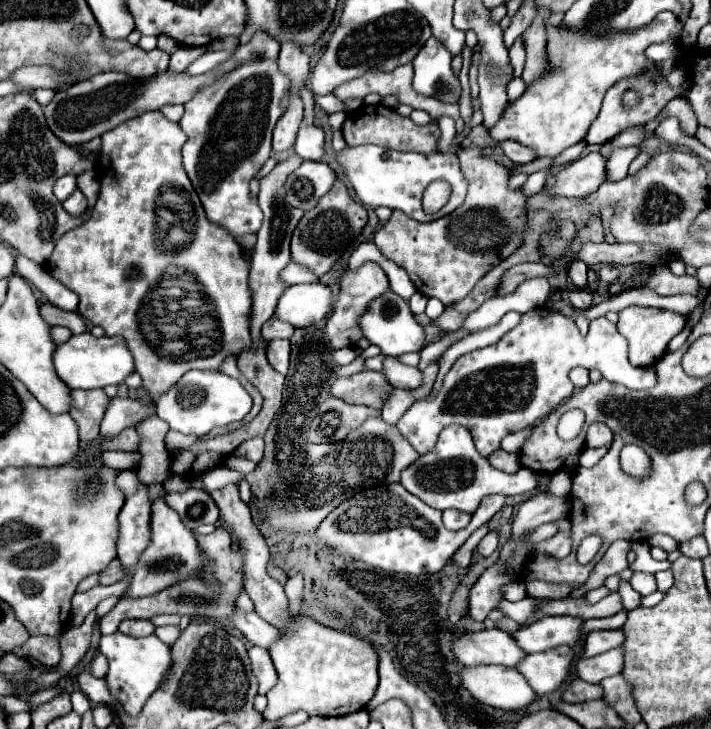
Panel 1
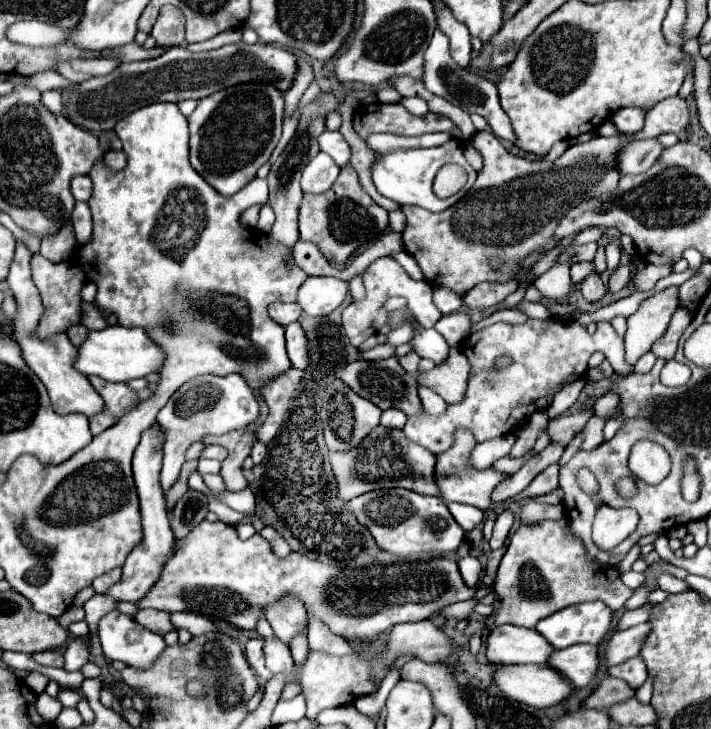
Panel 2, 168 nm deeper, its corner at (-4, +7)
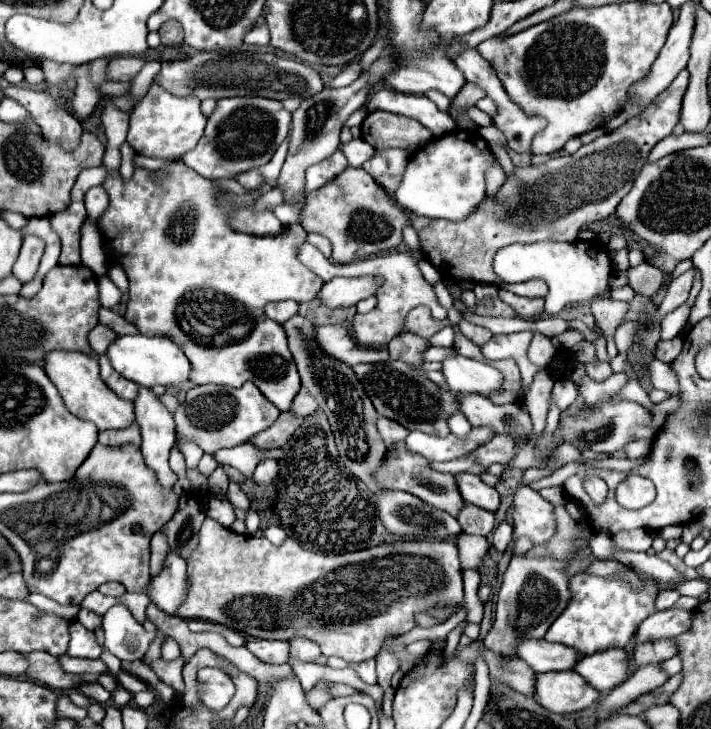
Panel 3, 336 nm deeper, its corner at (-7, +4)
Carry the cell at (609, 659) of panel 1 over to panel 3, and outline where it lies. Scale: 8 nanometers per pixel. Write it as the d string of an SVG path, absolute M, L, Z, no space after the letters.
M669 608L663 612L655 612L647 620L643 620L635 632L635 644L655 642L661 638L675 638L685 632L691 622L691 612L681 608Z

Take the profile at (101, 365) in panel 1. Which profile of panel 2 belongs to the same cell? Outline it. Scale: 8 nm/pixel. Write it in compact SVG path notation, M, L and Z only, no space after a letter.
M112 325L102 331L90 331L88 339L78 349L76 369L84 375L98 375L106 381L130 381L138 377L146 377L150 373L160 371L166 353L160 345L156 345L144 329L128 329L120 325Z

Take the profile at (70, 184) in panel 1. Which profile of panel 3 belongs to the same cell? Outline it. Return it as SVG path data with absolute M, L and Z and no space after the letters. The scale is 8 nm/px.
M101 186L89 188L89 192L85 194L85 208L87 208L87 214L91 220L97 220L97 216L107 208L107 204L109 204L109 200Z

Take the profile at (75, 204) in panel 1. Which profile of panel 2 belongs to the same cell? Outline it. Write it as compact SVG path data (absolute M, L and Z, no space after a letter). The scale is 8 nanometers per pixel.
M76 203L74 213L72 213L72 223L76 231L76 241L80 245L88 243L92 237L92 215L90 215L88 203Z

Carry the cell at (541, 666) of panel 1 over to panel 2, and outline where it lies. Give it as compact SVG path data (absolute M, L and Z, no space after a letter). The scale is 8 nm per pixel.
M572 645L568 649L554 651L548 665L562 673L576 689L588 687L598 675L598 647L596 645Z

